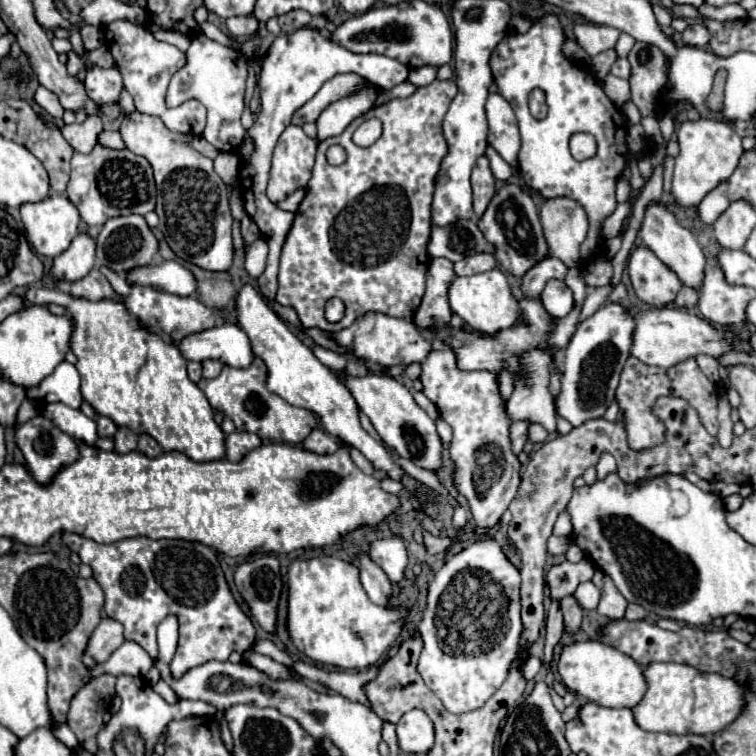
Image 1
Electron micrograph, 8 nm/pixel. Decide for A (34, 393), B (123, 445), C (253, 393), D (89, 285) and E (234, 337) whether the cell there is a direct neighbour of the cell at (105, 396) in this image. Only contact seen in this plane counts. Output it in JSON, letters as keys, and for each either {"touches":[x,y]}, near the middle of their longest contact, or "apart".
{"A":{"touches":[80,380]},"B":{"touches":[129,429]},"C":{"touches":[206,397]},"D":{"touches":[83,298]},"E":{"touches":[179,351]}}

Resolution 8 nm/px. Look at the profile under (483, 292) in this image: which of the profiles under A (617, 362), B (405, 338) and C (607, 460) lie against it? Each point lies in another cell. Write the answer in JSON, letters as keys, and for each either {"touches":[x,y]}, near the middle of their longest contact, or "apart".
{"A":"apart","B":"apart","C":"apart"}

